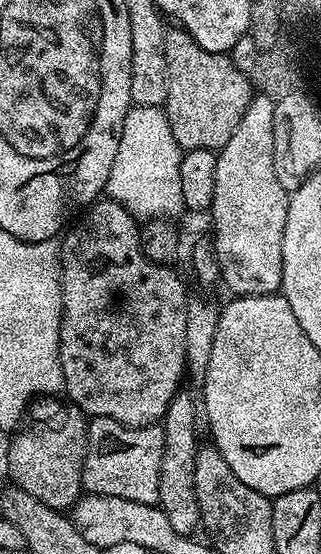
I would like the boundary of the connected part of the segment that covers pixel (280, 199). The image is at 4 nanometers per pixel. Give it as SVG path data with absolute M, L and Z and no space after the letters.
M264 94L254 95L253 101L249 103L247 114L243 114L243 118L239 122L239 126L235 126L235 134L231 134L231 138L217 152L217 165L215 166L215 198L211 209L211 217L213 216L213 236L211 238L213 248L217 251L217 261L221 266L221 280L223 284L233 291L234 297L239 296L271 296L274 295L281 287L281 279L283 278L283 234L287 226L287 214L289 213L290 193L283 190L283 186L279 186L279 177L275 174L275 118L273 117L273 105L275 100Z

